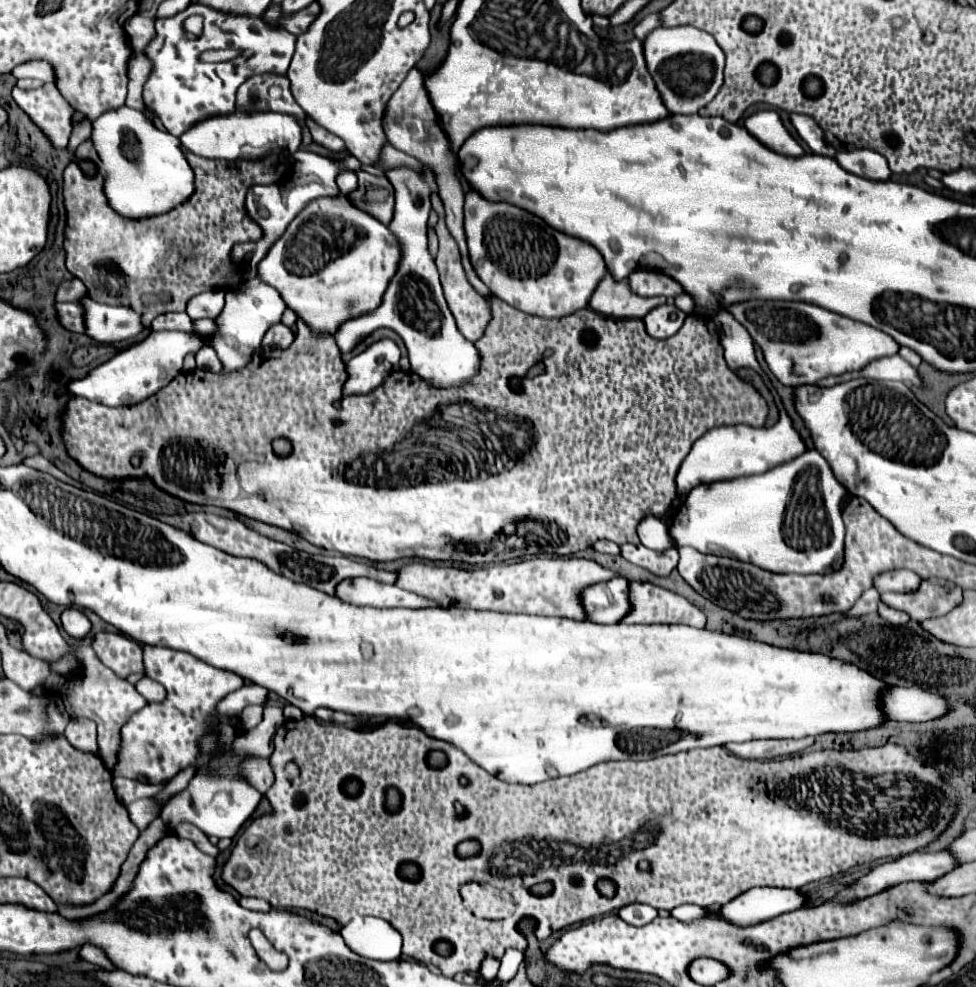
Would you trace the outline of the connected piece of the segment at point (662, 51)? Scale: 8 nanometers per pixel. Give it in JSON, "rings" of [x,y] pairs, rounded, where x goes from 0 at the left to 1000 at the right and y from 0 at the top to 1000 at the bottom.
{"rings":[[[676,26],[668,30],[658,45],[664,73],[670,79],[672,89],[689,116],[713,116],[736,95],[740,87],[742,53],[725,32],[711,26]]]}

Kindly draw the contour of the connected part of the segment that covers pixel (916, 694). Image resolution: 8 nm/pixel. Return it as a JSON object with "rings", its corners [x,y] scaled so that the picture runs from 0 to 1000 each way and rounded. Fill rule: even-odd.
{"rings":[[[916,695],[904,707],[912,729],[920,732],[951,732],[969,723],[969,707],[945,697]]]}

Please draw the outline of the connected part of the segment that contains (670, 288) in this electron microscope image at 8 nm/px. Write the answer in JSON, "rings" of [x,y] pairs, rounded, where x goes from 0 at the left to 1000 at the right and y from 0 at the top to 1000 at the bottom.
{"rings":[[[652,272],[650,276],[645,276],[645,280],[641,282],[643,284],[643,290],[645,290],[645,294],[650,294],[650,298],[654,298],[654,300],[682,300],[682,302],[693,302],[693,300],[697,300],[697,298],[703,298],[703,296],[699,296],[699,290],[691,284],[691,282],[686,282],[684,278],[680,278],[680,276],[676,276],[676,274],[666,274],[666,272]]]}

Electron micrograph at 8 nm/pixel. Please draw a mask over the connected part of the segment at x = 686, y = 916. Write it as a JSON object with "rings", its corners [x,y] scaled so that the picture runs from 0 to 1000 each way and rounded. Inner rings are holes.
{"rings":[[[699,916],[689,922],[689,928],[695,930],[701,936],[709,936],[711,932],[721,932],[727,928],[727,922],[715,918],[715,916]]]}

